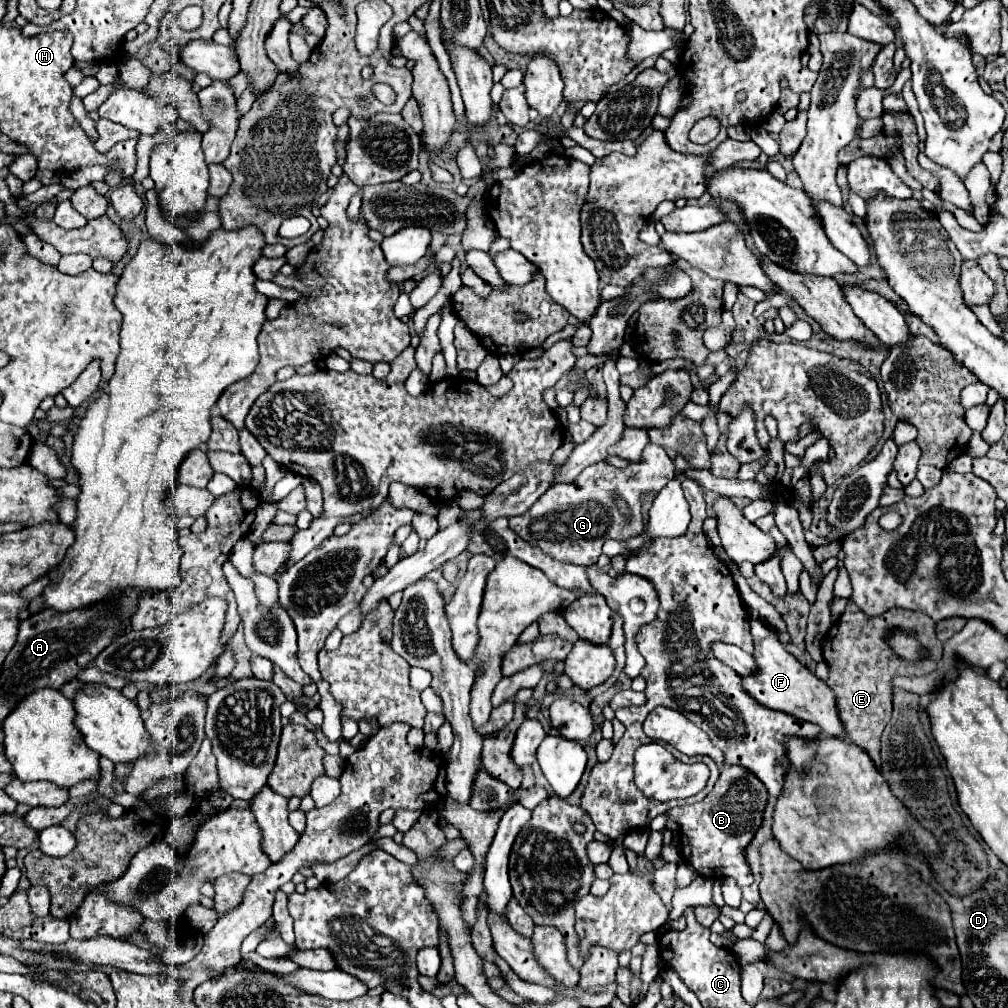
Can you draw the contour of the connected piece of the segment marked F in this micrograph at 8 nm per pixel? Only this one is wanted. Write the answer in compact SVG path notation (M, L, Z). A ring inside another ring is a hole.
M751 620L751 634L755 642L753 656L759 664L759 674L743 678L745 690L767 708L781 710L785 714L791 714L807 722L815 722L817 726L821 726L821 730L827 736L845 738L845 728L841 724L841 718L837 716L837 702L835 702L833 690L823 680L819 680L813 672L809 672L797 658L785 652L775 632L765 624L761 624L761 620Z

